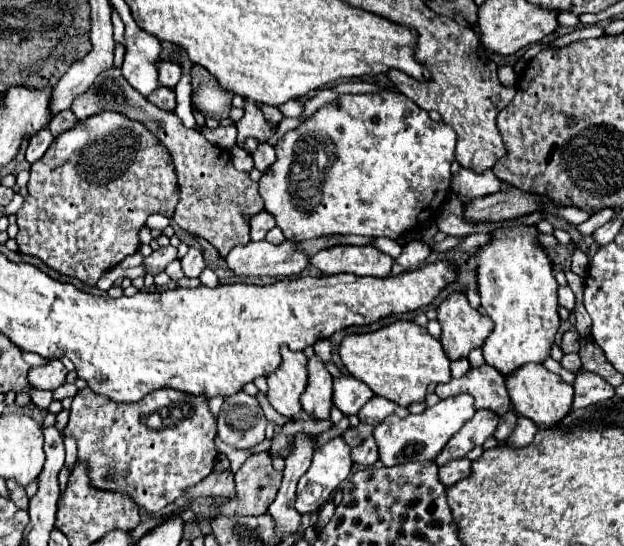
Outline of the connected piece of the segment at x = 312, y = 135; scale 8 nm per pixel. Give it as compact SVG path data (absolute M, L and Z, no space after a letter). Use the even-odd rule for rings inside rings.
M368 93L368 95L340 95L336 101L320 107L306 123L300 123L294 131L288 131L276 143L276 161L260 177L260 195L264 199L264 209L276 217L276 225L284 231L284 237L304 241L320 235L366 235L366 237L390 237L398 239L404 233L418 229L428 217L434 217L450 193L450 165L454 161L456 131L444 121L432 121L428 111L418 107L414 101L400 93Z

